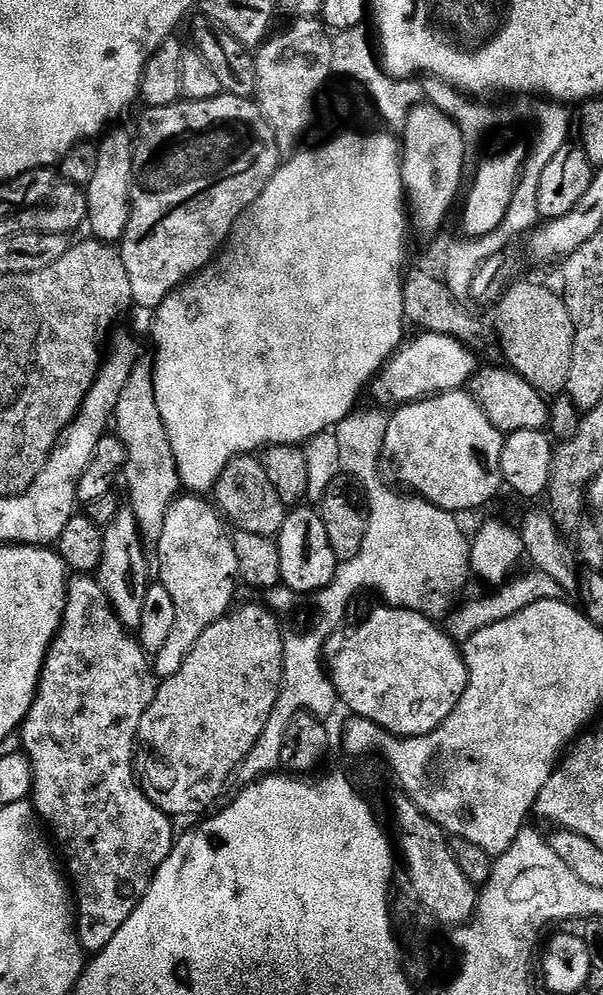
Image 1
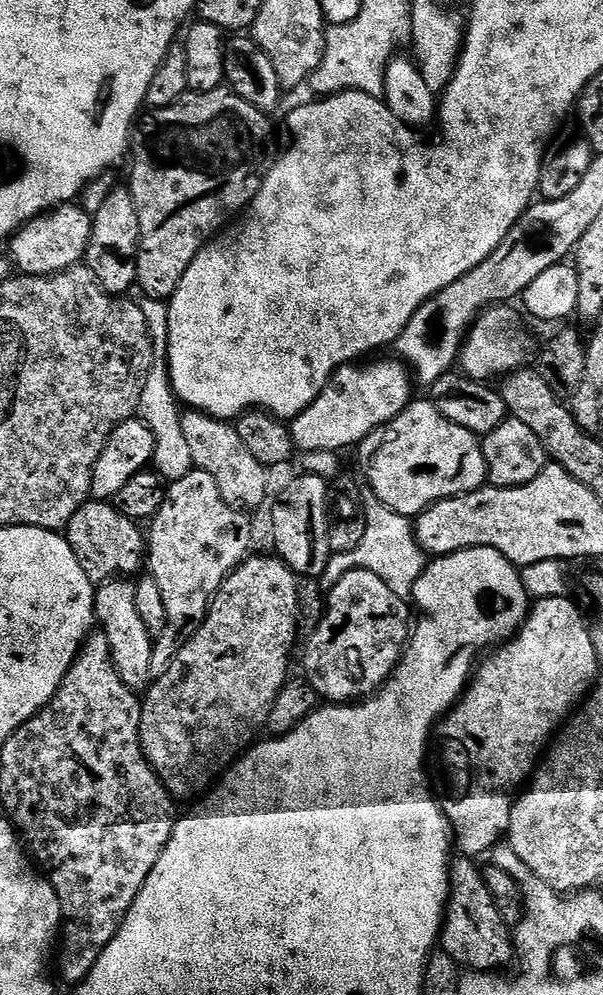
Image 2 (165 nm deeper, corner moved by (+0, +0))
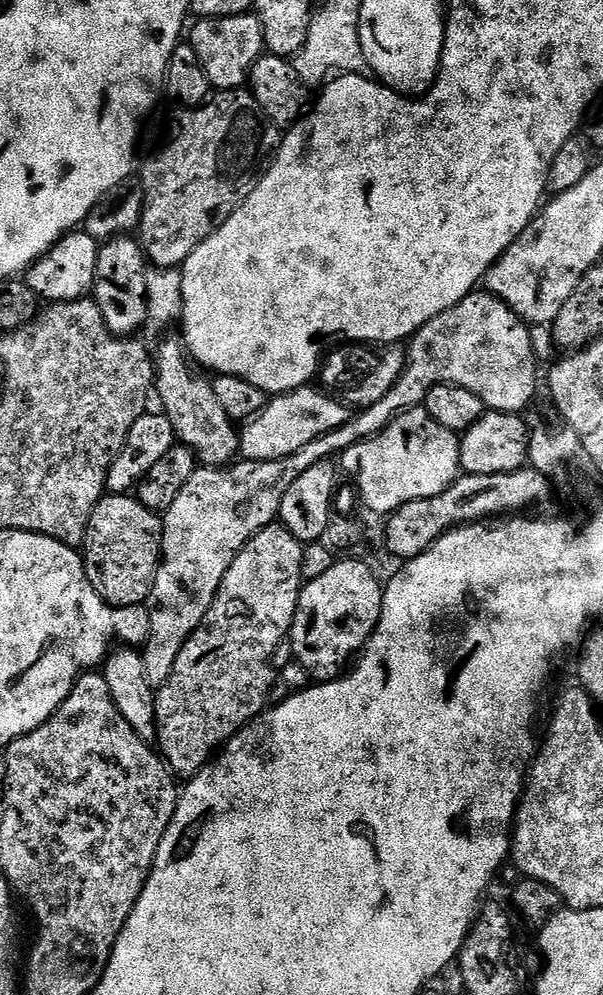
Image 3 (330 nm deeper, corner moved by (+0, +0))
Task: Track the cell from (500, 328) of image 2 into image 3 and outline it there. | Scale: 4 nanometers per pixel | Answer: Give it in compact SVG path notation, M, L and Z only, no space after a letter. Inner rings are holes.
M487 290L471 292L458 306L450 306L450 310L438 314L438 318L430 318L430 322L407 341L406 351L404 372L393 389L369 408L349 415L338 430L281 460L241 459L222 468L197 467L194 478L182 486L182 494L178 494L174 506L162 516L162 559L146 601L150 618L146 682L150 682L152 689L159 690L166 678L170 678L182 646L206 618L234 558L238 558L250 538L279 517L286 490L290 490L310 466L327 461L335 452L343 454L358 442L371 440L403 412L421 407L426 394L439 384L453 384L455 388L478 394L485 409L494 412L523 413L536 396L538 361L531 345L530 327L504 300Z

